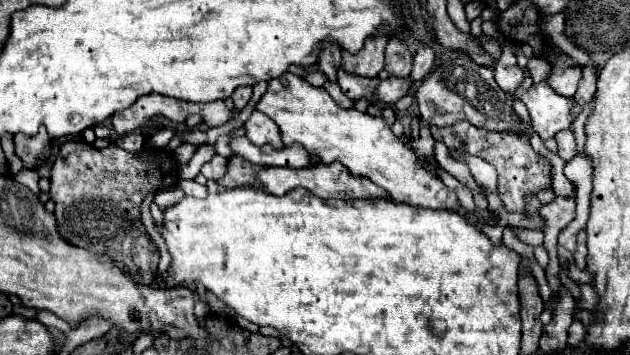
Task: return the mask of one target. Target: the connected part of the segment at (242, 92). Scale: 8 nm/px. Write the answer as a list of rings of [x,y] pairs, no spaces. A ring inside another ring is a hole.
[[[249,85],[237,87],[237,89],[233,91],[233,101],[235,101],[235,107],[237,107],[237,109],[243,109],[249,99],[251,99],[251,87],[249,87]]]

